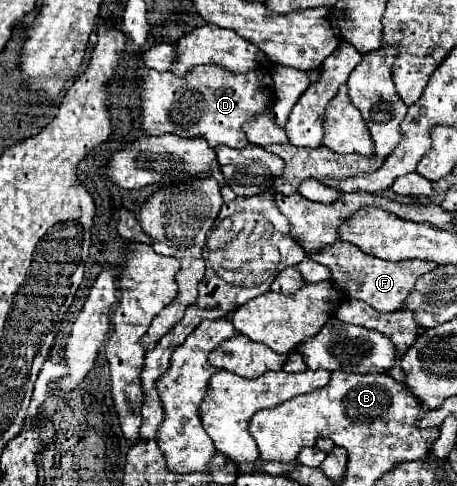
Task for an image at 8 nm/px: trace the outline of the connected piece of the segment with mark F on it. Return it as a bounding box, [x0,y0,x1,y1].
[308,241,436,313]

